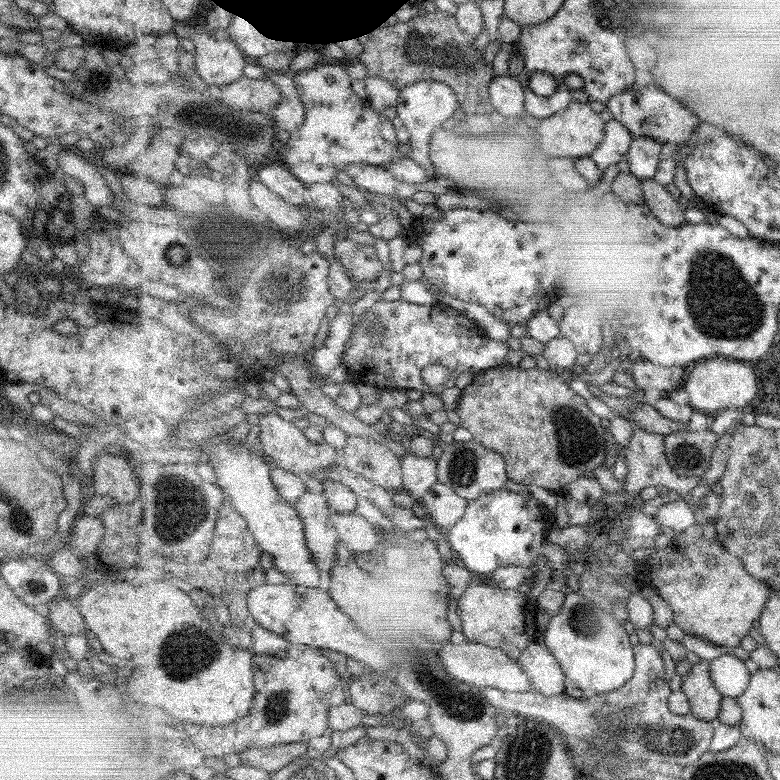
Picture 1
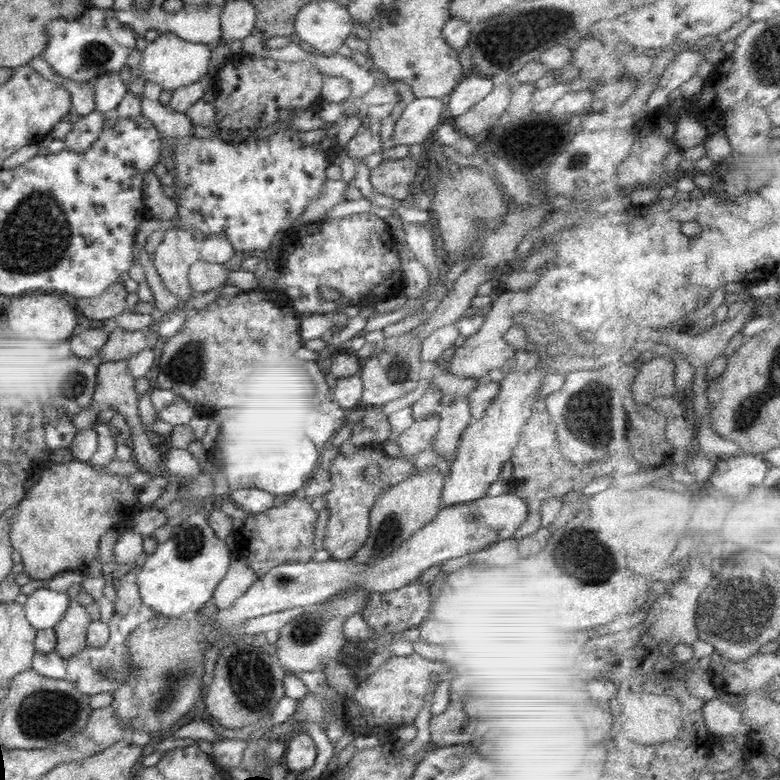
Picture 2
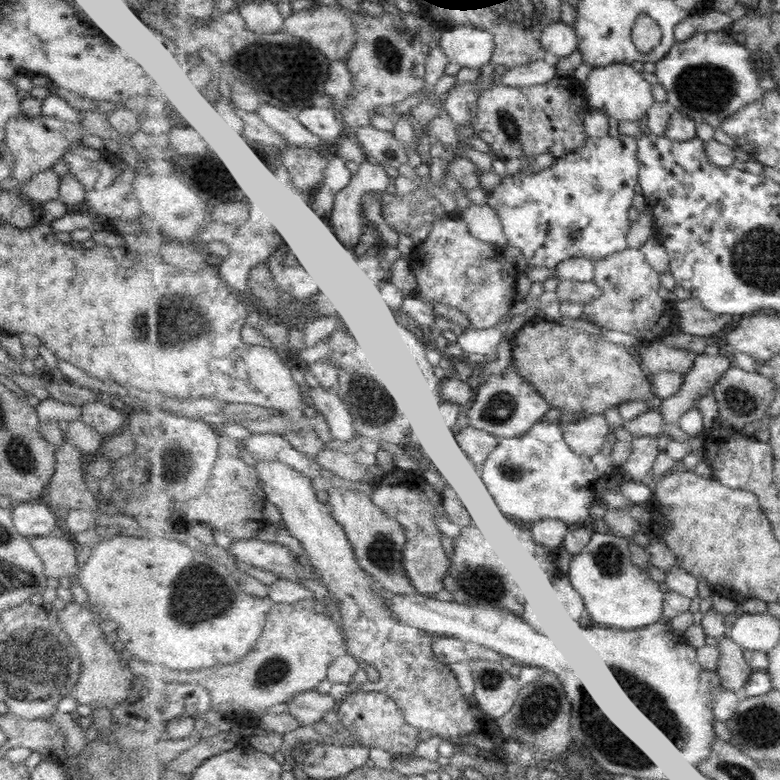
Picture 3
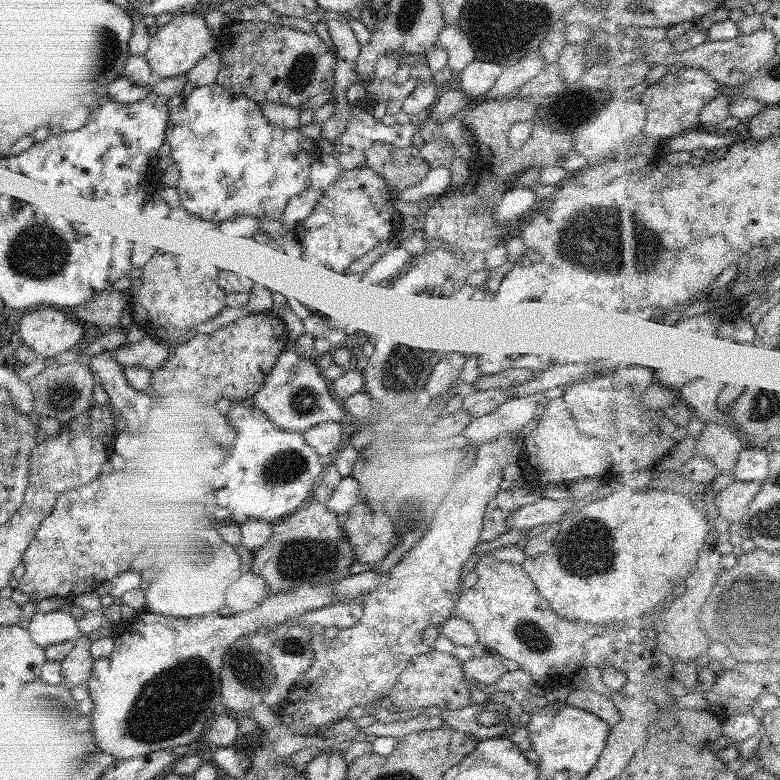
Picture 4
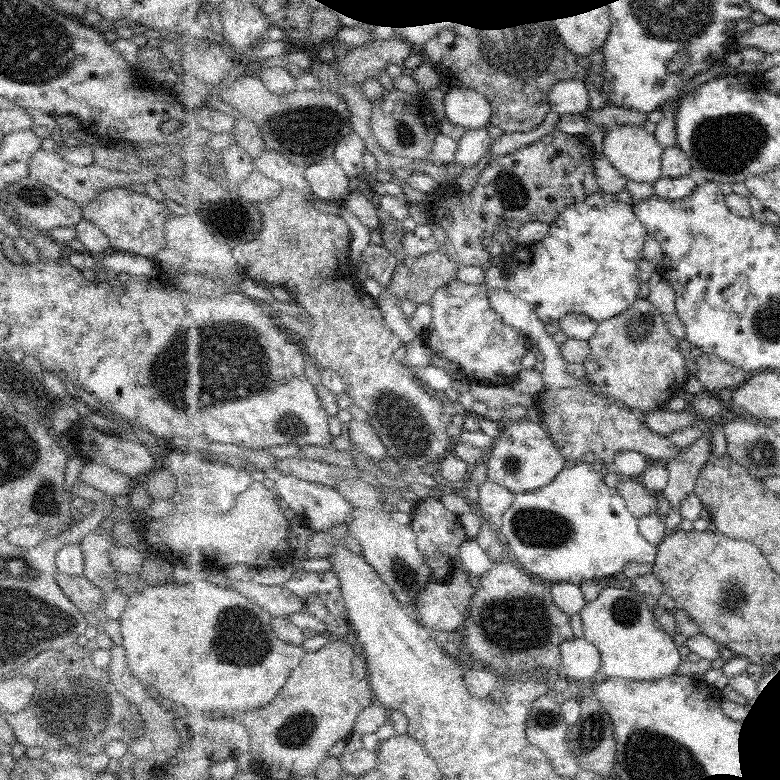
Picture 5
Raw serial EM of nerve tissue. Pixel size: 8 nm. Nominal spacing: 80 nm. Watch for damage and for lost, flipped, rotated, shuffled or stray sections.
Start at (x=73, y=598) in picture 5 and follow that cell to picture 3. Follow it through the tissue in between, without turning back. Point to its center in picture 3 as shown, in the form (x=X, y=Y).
(x=60, y=559)

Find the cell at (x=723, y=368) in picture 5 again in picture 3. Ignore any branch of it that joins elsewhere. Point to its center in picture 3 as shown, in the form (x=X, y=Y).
(x=696, y=318)

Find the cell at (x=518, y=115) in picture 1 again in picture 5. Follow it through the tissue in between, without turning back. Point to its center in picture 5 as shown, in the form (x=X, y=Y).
(x=568, y=97)

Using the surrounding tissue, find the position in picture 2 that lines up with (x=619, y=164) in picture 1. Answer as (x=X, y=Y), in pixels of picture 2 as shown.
(x=132, y=91)

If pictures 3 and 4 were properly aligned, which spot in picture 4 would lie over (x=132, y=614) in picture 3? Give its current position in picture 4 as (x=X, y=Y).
(x=654, y=565)

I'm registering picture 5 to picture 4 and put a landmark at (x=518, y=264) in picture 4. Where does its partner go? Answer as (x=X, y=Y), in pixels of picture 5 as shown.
(x=304, y=385)

